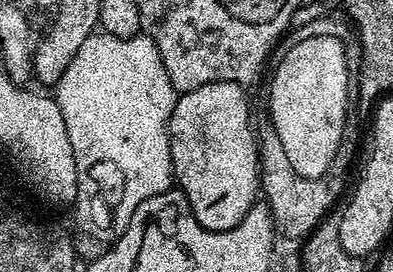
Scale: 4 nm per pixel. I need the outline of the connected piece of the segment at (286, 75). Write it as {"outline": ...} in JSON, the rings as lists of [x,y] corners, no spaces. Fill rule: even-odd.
{"outline":[[[330,33],[300,39],[277,64],[268,88],[270,121],[276,123],[282,157],[308,181],[325,178],[328,163],[334,158],[334,145],[340,143],[338,129],[344,128],[342,117],[347,113],[348,83],[352,79],[342,40]]]}

